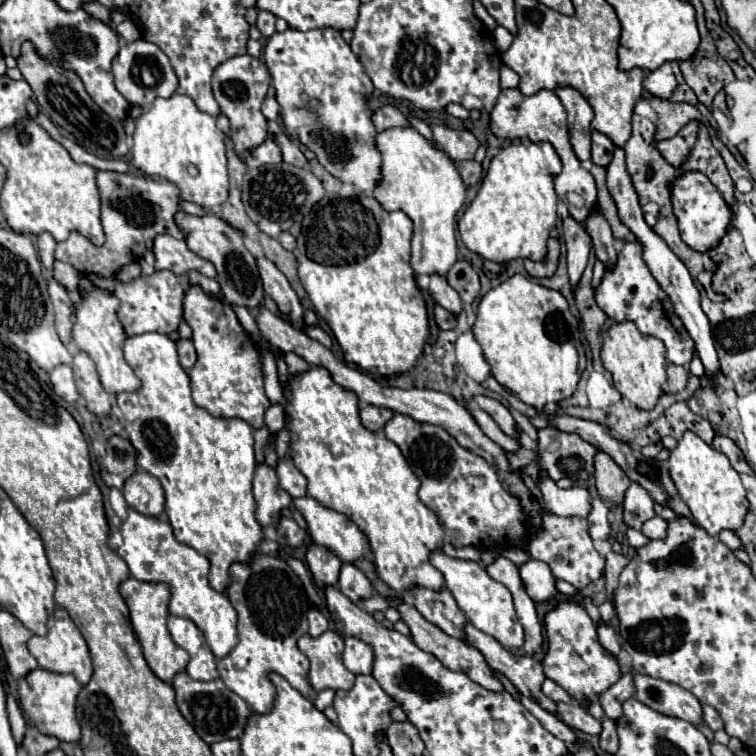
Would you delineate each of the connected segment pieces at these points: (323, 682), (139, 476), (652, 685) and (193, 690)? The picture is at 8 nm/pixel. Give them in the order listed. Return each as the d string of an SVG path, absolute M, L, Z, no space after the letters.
M325 631L319 637L303 635L297 641L301 653L309 659L307 681L315 691L323 689L351 689L355 683L355 675L345 669L341 653L343 653L343 637L337 631Z
M137 471L131 479L127 479L123 495L129 507L135 507L135 511L143 515L159 517L165 511L163 487L159 487L159 481L145 471Z
M635 675L635 699L649 705L651 709L685 719L693 725L701 723L701 703L687 689L667 683L663 679L653 679L649 675Z
M179 673L173 681L173 689L177 693L177 707L181 715L191 723L197 735L207 743L217 743L219 739L237 739L243 733L245 721L249 717L249 707L245 701L229 691L221 679L215 681L195 681L187 673Z

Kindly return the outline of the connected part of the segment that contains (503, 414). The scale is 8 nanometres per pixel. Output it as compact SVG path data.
M475 395L473 401L475 401L485 413L489 413L489 415L493 417L493 421L501 427L501 431L503 431L505 435L509 435L509 437L517 437L515 421L513 421L513 417L511 417L511 413L509 413L507 407L503 407L499 401L489 399L489 397L483 397L483 395Z

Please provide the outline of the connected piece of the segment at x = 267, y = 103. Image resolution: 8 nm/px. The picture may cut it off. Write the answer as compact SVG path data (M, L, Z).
M269 95L269 97L263 101L261 111L263 111L263 115L265 115L267 119L275 121L275 119L279 117L279 103L277 103L277 99L275 99L273 95Z

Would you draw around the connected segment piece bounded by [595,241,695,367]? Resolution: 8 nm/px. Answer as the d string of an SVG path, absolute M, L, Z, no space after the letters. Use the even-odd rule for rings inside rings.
M637 241L625 243L625 247L621 249L621 253L617 257L613 271L605 271L605 277L595 291L595 301L611 319L631 321L637 325L637 329L643 335L651 335L651 337L661 339L665 345L665 351L667 351L665 353L667 359L675 365L685 367L691 361L693 351L695 351L693 339L689 337L687 329L683 327L681 319L677 317L671 301L667 299L667 295L663 293L659 283L653 279L641 253L643 251L641 251L641 245Z

